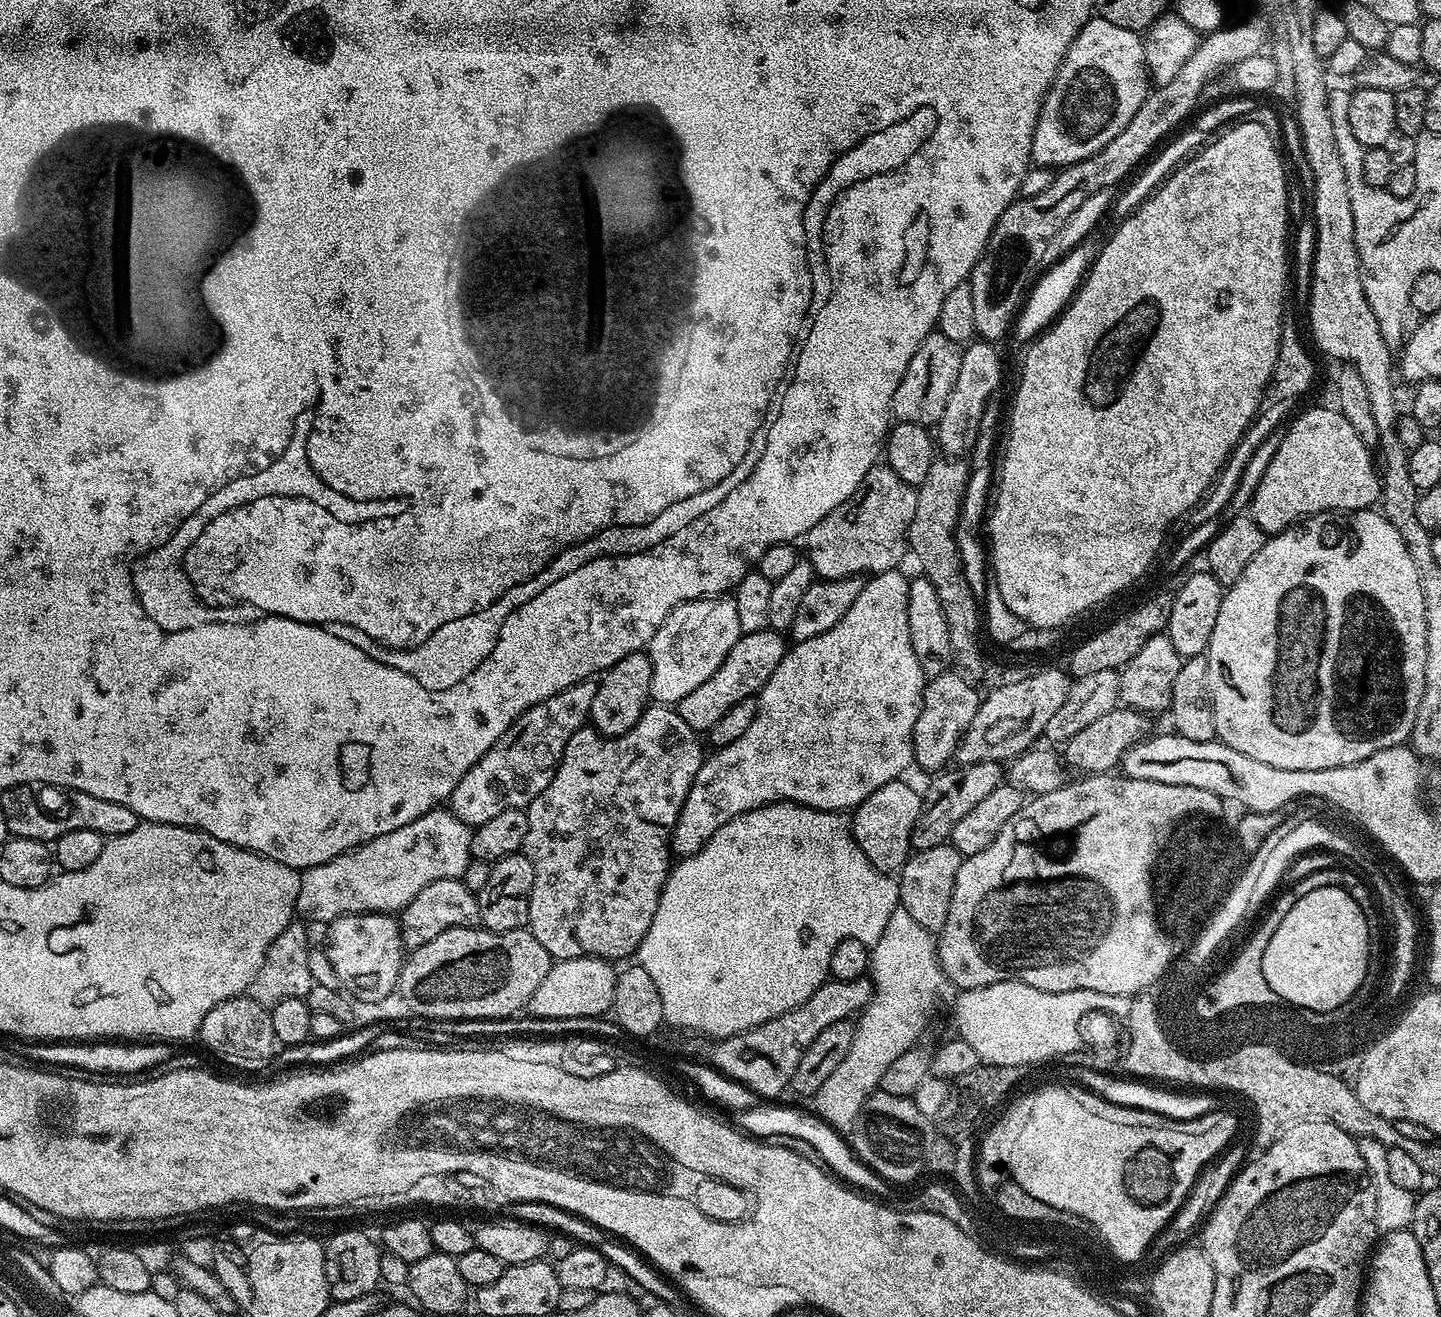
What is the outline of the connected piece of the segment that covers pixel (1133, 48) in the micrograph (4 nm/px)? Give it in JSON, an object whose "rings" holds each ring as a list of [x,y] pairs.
{"rings":[[[1090,18],[1080,27],[1080,33],[1066,50],[1058,74],[1044,96],[1038,114],[1038,126],[1034,130],[1033,161],[1041,168],[1059,170],[1067,168],[1074,162],[1090,158],[1090,154],[1102,150],[1102,146],[1106,146],[1110,138],[1126,130],[1126,122],[1130,122],[1130,118],[1138,114],[1138,106],[1142,106],[1149,91],[1150,77],[1141,33],[1131,32],[1122,26],[1114,26],[1114,22]]]}

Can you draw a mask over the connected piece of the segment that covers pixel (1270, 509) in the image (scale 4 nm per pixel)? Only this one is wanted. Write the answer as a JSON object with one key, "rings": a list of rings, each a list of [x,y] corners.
{"rings":[[[1332,406],[1312,408],[1286,428],[1280,437],[1278,454],[1274,454],[1270,466],[1266,466],[1266,474],[1262,474],[1262,482],[1258,482],[1258,490],[1254,490],[1250,505],[1250,515],[1264,533],[1281,532],[1305,516],[1314,516],[1318,512],[1363,512],[1379,501],[1382,476],[1377,465],[1376,468],[1372,465],[1369,445],[1364,444],[1358,434],[1354,434],[1354,426],[1346,422],[1339,410]]]}

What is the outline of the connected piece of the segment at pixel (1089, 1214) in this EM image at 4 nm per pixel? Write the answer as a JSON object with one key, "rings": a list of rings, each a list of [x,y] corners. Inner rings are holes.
{"rings":[[[1048,1086],[1046,1098],[1040,1099],[1023,1133],[1016,1139],[1010,1168],[1018,1186],[1032,1191],[1033,1196],[1040,1196],[1041,1202],[1080,1212],[1080,1217],[1092,1226],[1095,1235],[1108,1243],[1116,1260],[1130,1266],[1153,1247],[1156,1236],[1183,1206],[1197,1177],[1237,1139],[1235,1136],[1236,1120],[1224,1110],[1212,1111],[1193,1120],[1176,1120],[1176,1128],[1120,1128],[1120,1124],[1104,1124],[1104,1120],[1088,1116],[1084,1108],[1074,1106],[1074,1101],[1064,1096],[1064,1086]]]}

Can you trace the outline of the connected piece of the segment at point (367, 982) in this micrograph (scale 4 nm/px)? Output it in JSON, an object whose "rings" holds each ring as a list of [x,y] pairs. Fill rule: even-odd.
{"rings":[[[382,912],[346,914],[327,925],[326,951],[340,988],[353,1001],[376,1004],[397,991],[400,965],[406,959],[404,940],[400,937],[400,921],[395,915]]]}

